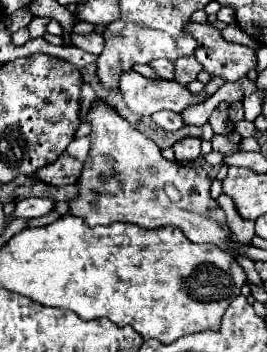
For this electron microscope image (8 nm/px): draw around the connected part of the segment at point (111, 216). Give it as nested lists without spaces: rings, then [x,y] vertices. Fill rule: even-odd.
[[[105,101],[93,103],[87,123],[91,123],[91,151],[77,179],[79,195],[69,203],[71,215],[81,217],[89,227],[111,225],[115,221],[145,229],[171,225],[181,229],[193,243],[211,243],[239,257],[237,249],[243,247],[243,243],[233,241],[225,211],[211,197],[211,179],[201,167],[163,159],[155,141],[139,133]]]

